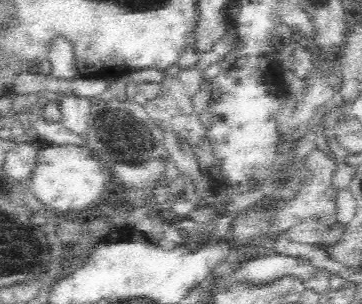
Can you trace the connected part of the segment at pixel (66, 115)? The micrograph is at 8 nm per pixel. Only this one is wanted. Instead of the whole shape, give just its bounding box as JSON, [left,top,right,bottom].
[60,95,92,136]

